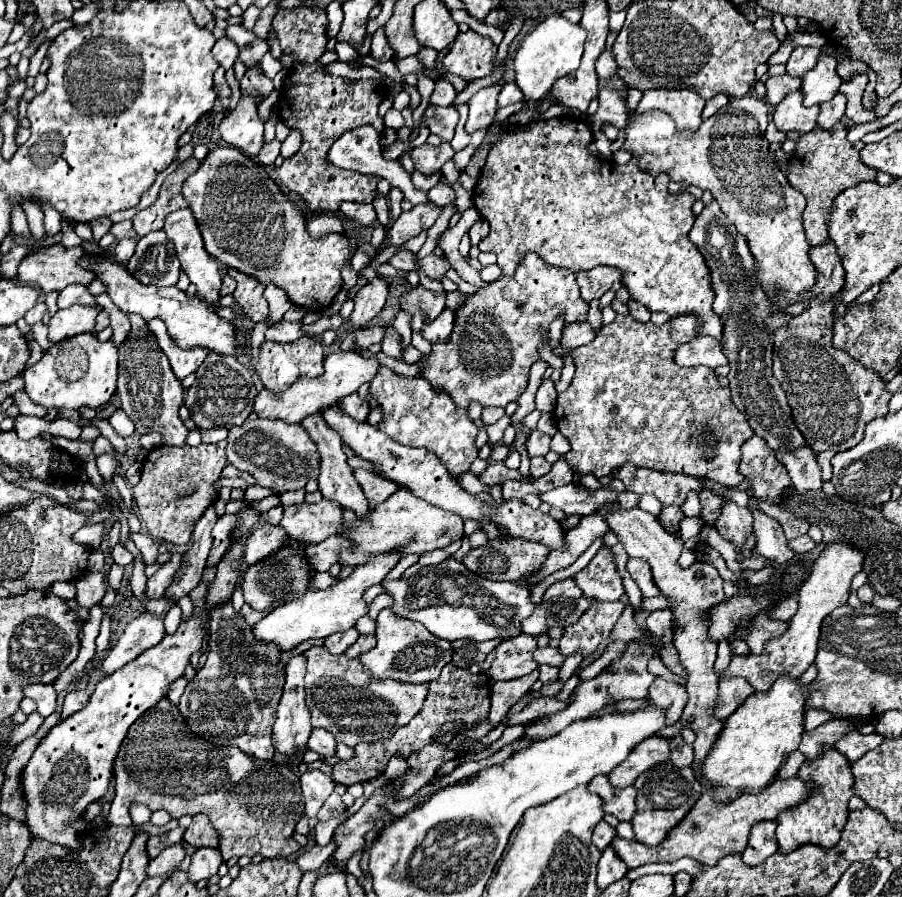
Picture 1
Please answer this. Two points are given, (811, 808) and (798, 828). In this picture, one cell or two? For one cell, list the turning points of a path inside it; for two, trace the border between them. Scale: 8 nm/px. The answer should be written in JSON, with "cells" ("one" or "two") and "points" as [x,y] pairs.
{"cells":"one","points":[[810,821]]}

